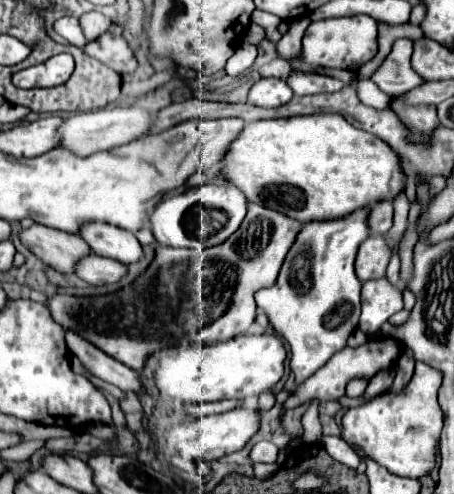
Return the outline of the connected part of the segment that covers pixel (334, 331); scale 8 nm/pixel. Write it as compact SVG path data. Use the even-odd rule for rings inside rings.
M359 208L351 212L349 216L341 220L315 220L307 222L301 232L295 236L295 242L291 244L283 266L279 270L277 282L271 288L263 288L255 294L257 306L267 314L271 326L275 332L289 344L291 348L291 370L295 374L295 384L301 384L311 374L315 374L335 352L345 348L347 338L355 332L359 324L359 312L361 312L361 282L355 276L353 262L359 244L369 238L369 216L371 208Z

